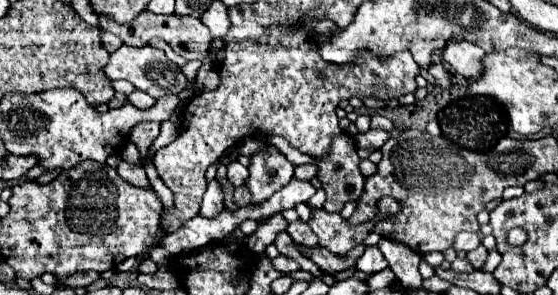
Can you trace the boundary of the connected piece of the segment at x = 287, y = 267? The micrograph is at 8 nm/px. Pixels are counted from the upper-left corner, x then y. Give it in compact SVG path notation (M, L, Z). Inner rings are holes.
M283 255L273 259L273 267L275 267L277 271L281 271L281 273L293 273L293 271L299 271L299 269L301 269L297 261L293 261L293 259L289 259L289 257L283 257Z

